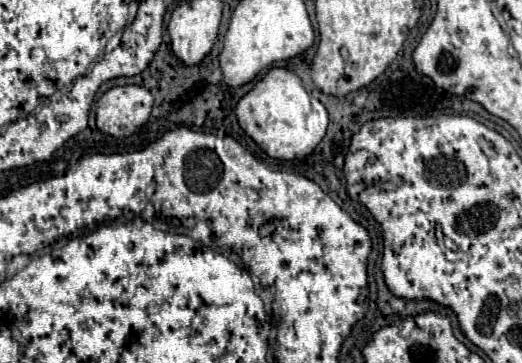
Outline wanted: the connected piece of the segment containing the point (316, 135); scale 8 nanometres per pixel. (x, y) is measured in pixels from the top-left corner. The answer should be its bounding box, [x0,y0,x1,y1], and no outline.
[236,68,328,160]

